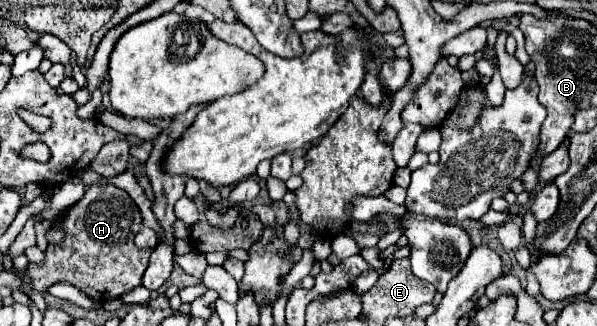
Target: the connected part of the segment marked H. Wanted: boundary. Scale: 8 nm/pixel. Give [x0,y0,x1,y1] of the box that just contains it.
[24,184,150,304]

